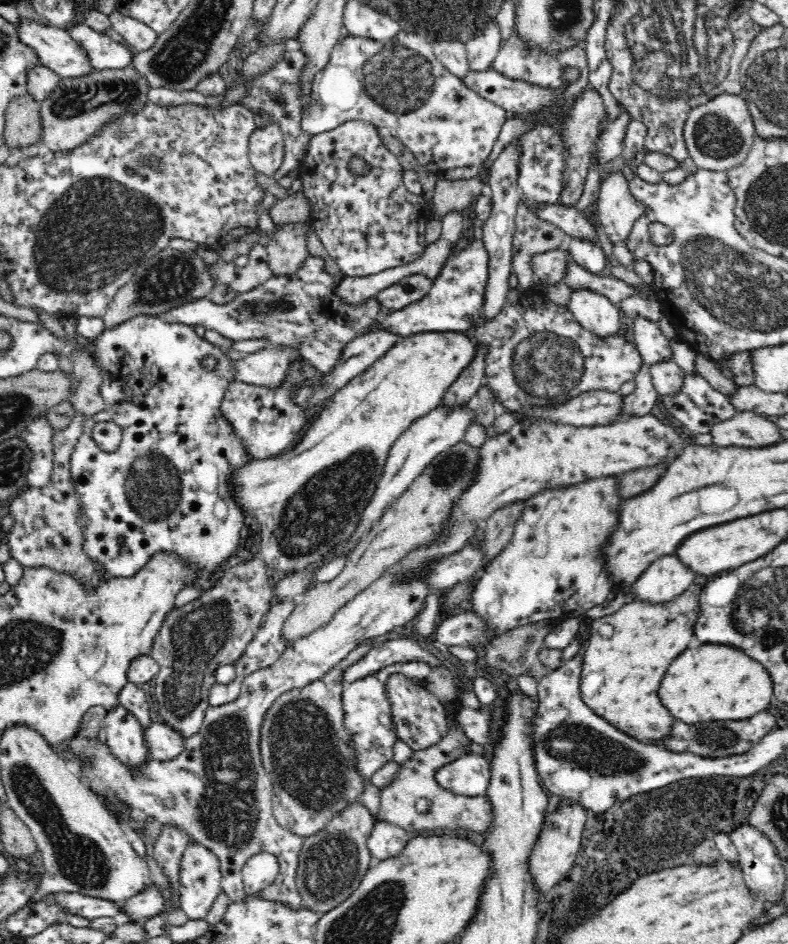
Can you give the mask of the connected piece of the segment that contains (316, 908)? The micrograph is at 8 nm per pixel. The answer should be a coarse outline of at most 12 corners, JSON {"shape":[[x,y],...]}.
{"shape":[[362,804],[303,840],[294,880],[322,916],[373,865],[374,826]]}

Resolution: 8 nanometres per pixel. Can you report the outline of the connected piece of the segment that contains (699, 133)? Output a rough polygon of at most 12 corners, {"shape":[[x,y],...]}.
{"shape":[[737,91],[691,108],[692,165],[725,173],[757,137]]}

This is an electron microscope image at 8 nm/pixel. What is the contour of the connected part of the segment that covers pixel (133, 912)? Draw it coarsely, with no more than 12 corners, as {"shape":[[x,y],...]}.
{"shape":[[151,883],[127,898],[123,912],[134,922],[160,914],[166,900]]}

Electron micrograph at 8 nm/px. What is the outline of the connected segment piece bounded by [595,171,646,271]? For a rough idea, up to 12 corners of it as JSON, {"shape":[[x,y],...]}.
{"shape":[[628,172],[607,174],[595,204],[612,243],[612,256],[628,270],[637,259],[626,246],[644,214],[630,192]]}

